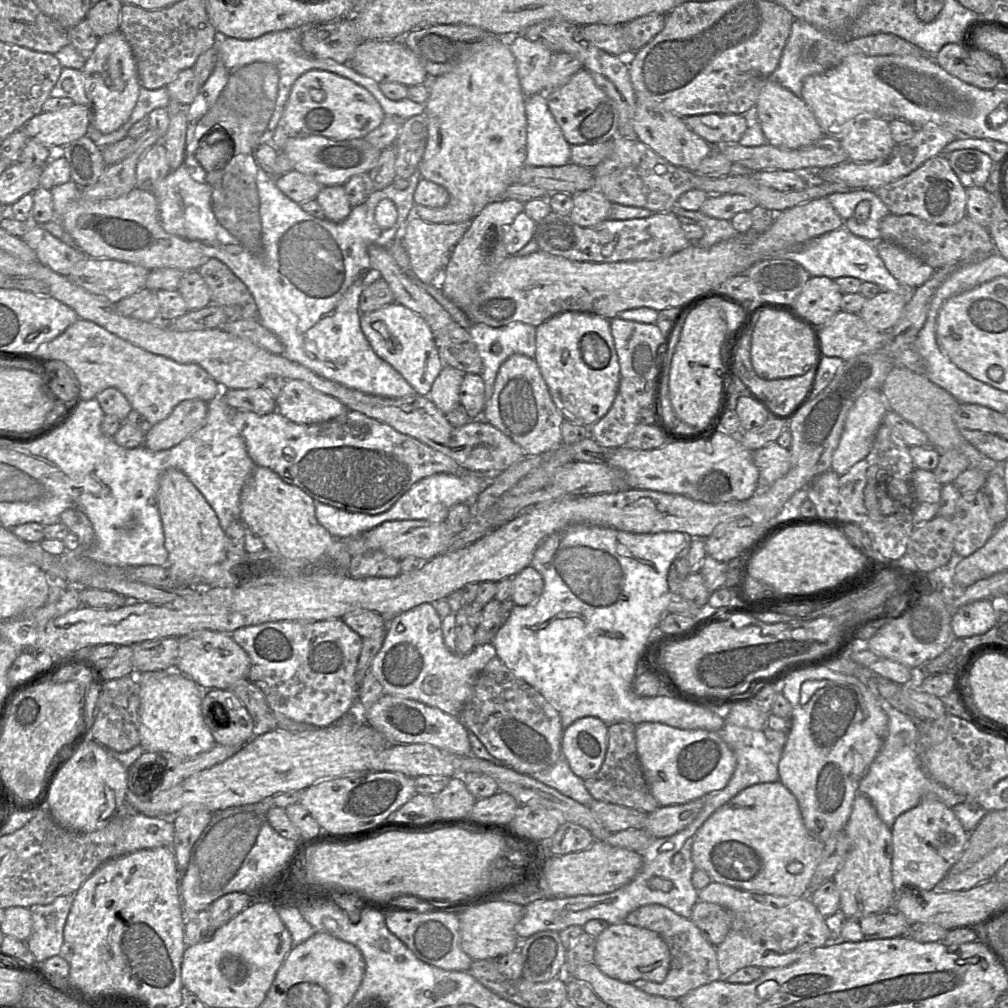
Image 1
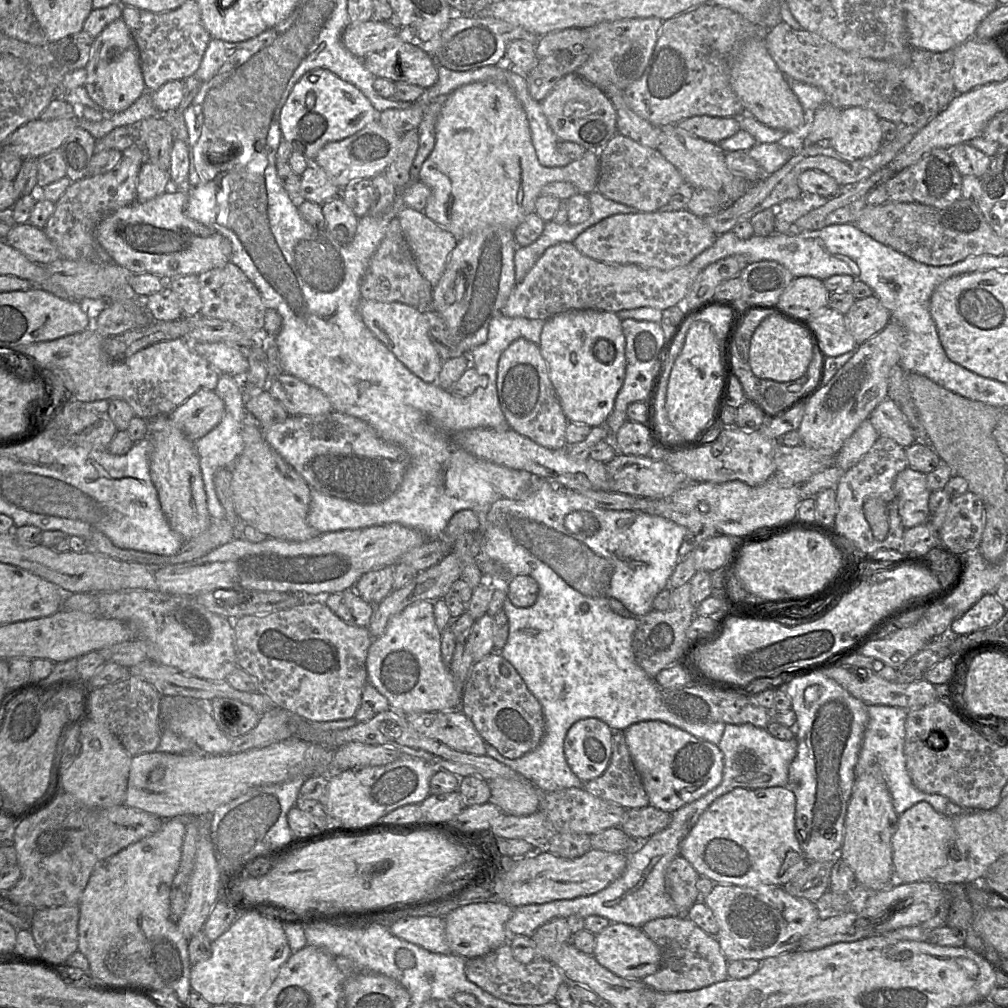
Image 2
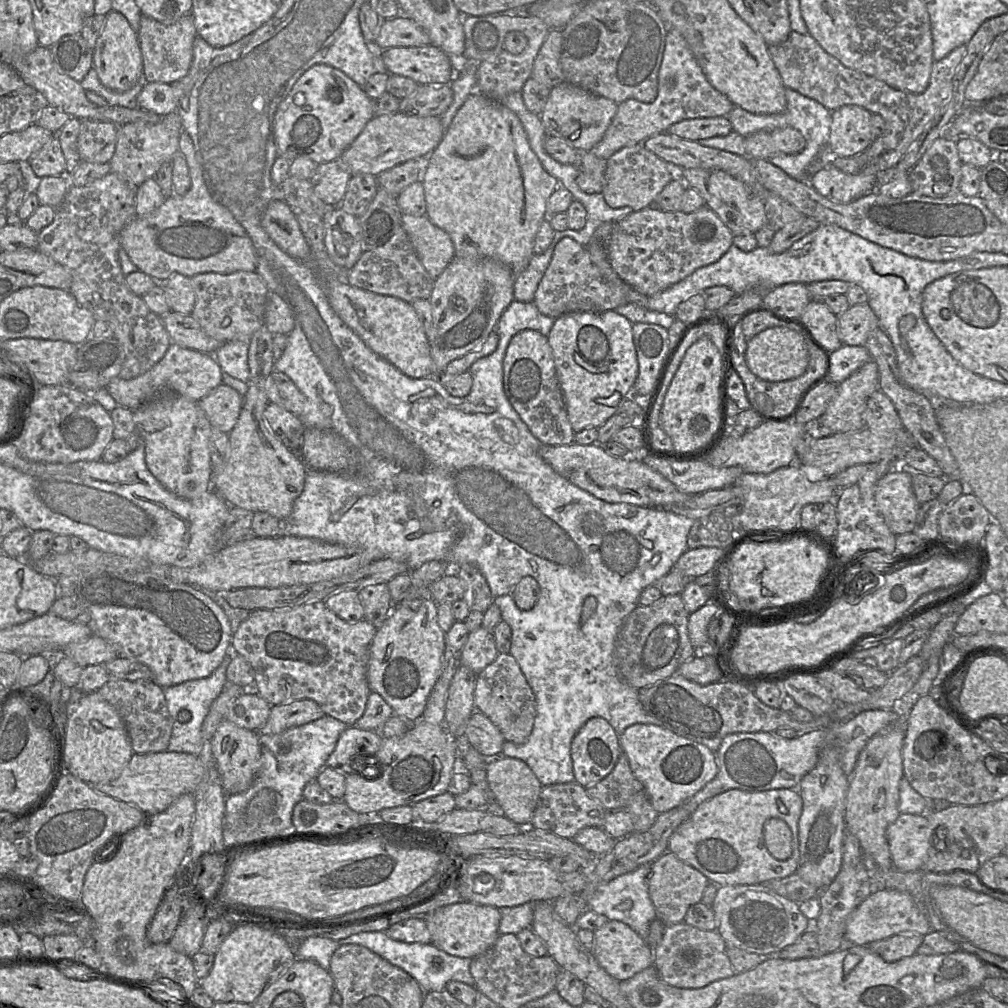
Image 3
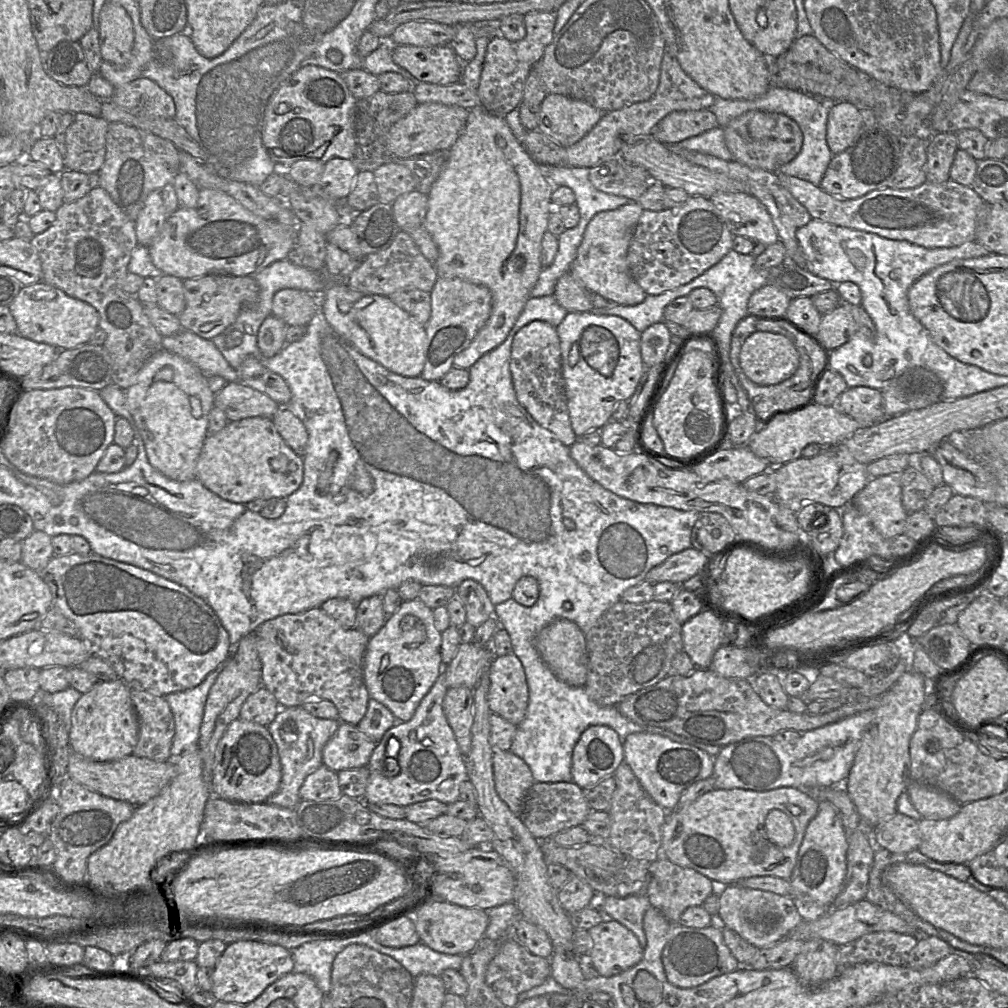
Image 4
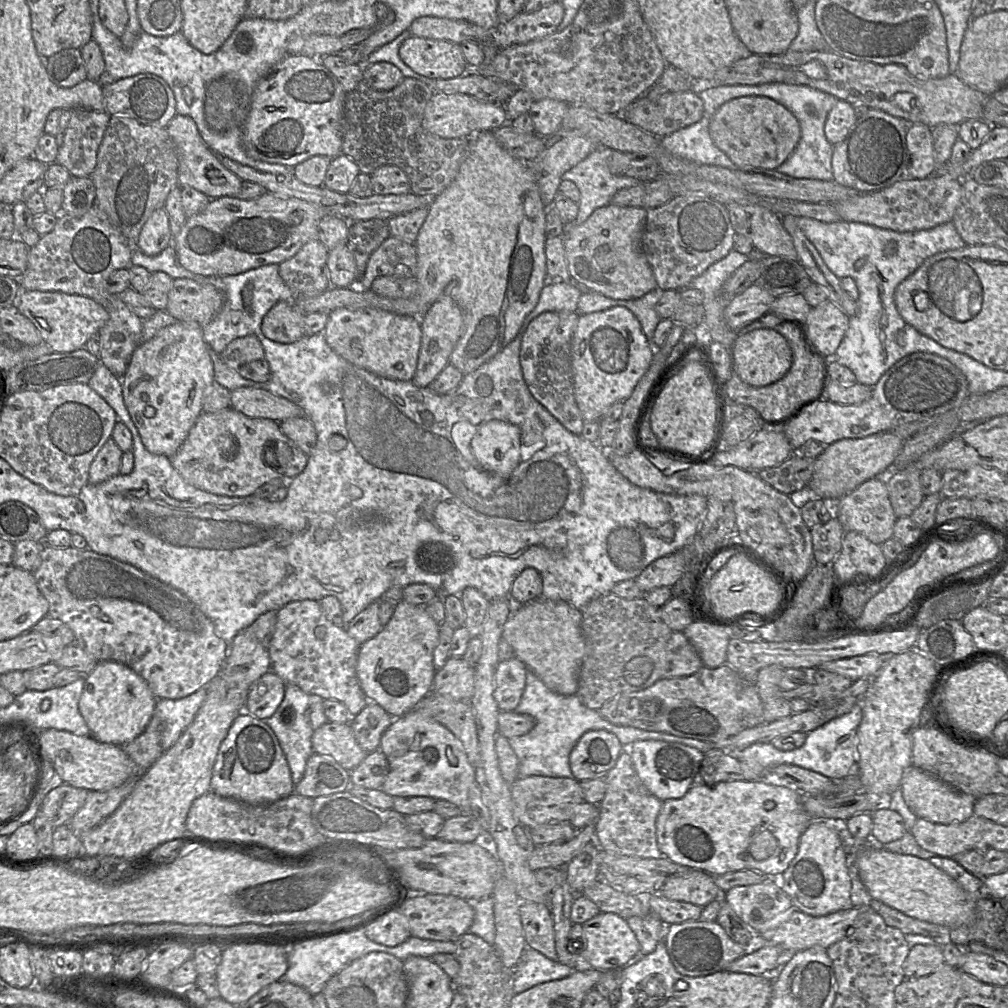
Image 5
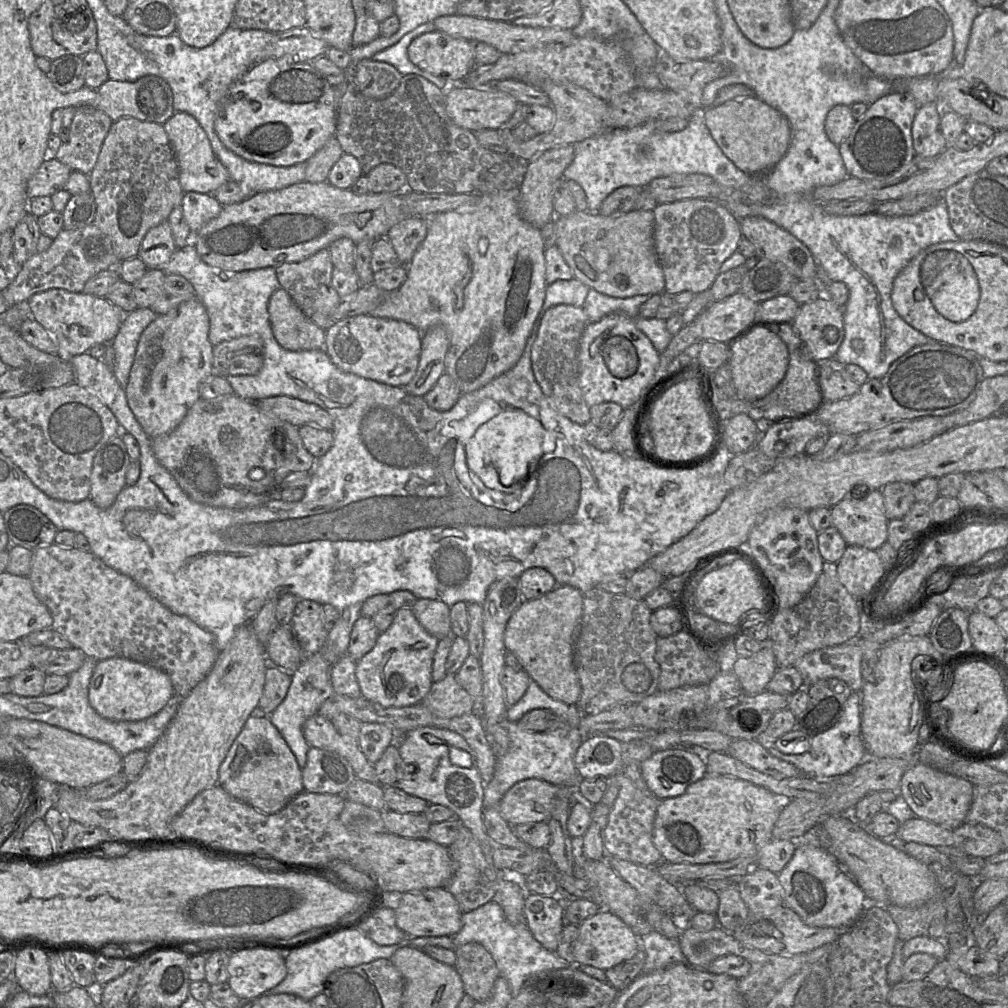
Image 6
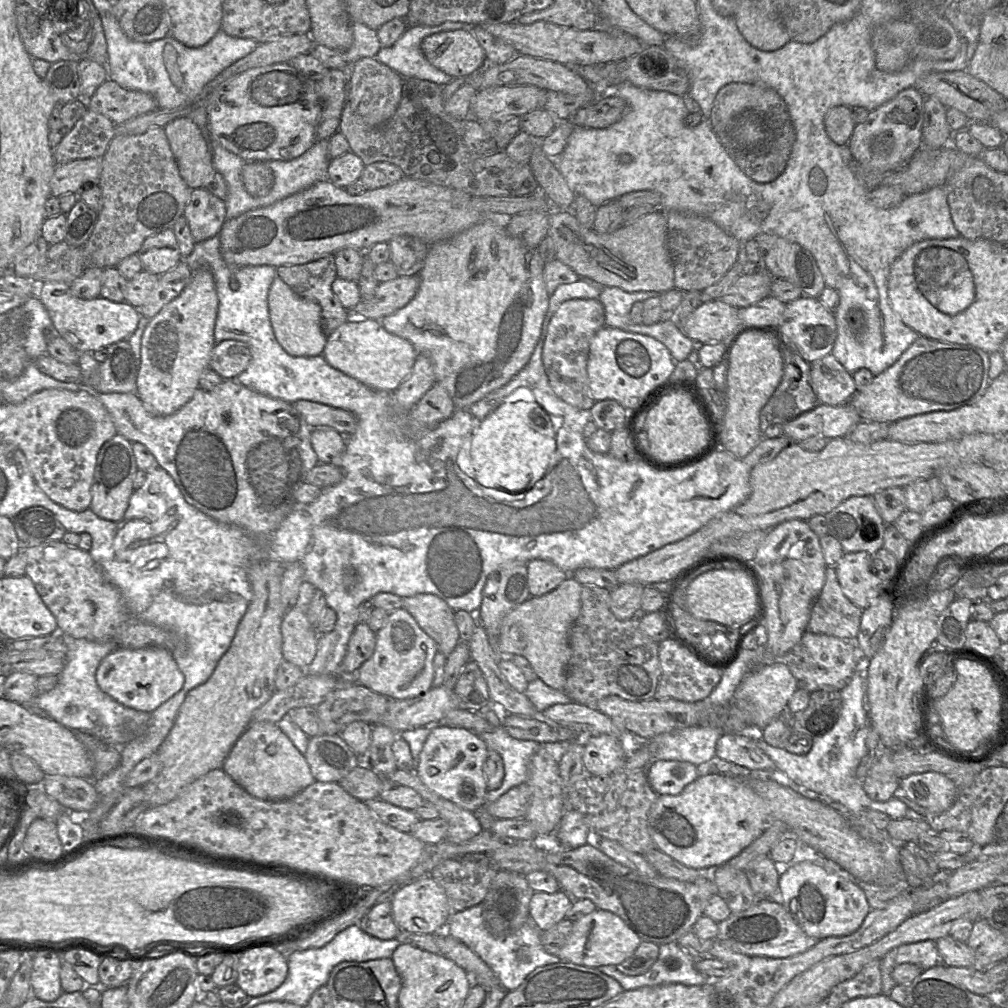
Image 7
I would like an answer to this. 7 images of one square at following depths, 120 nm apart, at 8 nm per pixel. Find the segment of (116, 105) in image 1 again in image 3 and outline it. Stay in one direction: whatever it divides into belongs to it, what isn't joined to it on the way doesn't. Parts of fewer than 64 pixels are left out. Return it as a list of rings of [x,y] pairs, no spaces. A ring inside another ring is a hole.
[[[114,10],[106,15],[103,29],[93,47],[93,66],[101,84],[116,92],[130,90],[143,77],[143,61],[137,33],[127,19]]]

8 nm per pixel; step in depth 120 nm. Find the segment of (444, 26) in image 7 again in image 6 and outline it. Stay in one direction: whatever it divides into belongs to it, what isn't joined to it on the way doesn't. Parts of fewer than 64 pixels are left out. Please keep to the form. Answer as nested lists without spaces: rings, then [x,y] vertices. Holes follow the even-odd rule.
[[[433,22],[421,24],[412,31],[405,34],[394,45],[374,54],[371,59],[373,61],[386,62],[394,66],[402,76],[408,74],[419,75],[437,86],[439,89],[446,91],[447,84],[449,83],[448,81],[421,70],[408,58],[408,47],[410,43],[419,35],[433,31],[436,31]]]

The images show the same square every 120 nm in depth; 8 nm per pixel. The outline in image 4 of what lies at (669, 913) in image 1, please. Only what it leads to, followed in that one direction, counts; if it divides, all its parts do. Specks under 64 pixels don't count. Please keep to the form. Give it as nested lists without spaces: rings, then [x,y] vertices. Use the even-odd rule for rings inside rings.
[[[716,922],[705,928],[673,925],[662,951],[667,980],[680,988],[692,988],[708,980],[738,970],[742,965],[724,942],[721,925]]]

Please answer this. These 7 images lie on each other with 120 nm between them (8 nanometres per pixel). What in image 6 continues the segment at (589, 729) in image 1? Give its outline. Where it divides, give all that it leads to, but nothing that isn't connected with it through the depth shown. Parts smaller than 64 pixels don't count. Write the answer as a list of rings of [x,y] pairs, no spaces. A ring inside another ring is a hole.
[[[595,734],[578,748],[574,764],[580,779],[609,778],[620,770],[623,744],[610,736]]]

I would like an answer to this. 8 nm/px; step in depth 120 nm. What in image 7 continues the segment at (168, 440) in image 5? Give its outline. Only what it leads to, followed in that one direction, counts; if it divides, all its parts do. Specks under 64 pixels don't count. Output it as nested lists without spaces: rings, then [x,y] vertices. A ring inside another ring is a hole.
[[[201,268],[178,297],[149,320],[141,338],[136,395],[154,415],[171,415],[183,407],[199,388],[199,379],[210,368],[215,346],[214,328],[218,296],[212,272]]]

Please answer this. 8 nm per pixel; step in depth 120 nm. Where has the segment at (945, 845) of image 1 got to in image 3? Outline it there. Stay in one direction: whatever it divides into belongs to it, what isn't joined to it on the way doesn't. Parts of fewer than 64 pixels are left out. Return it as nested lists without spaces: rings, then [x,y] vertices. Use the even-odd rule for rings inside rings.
[[[899,814],[886,831],[892,865],[902,872],[923,868],[931,843],[931,829],[925,815]]]

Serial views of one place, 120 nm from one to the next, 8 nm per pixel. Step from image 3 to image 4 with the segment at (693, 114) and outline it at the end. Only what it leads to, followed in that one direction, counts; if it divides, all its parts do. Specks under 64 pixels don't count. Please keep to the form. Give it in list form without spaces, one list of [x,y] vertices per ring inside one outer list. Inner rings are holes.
[[[667,50],[662,57],[659,84],[652,95],[652,97],[646,101],[632,103],[626,105],[618,110],[613,110],[604,113],[597,124],[578,142],[566,147],[566,159],[565,163],[569,166],[575,167],[592,167],[596,164],[603,162],[609,158],[618,157],[620,148],[622,146],[621,137],[623,135],[634,135],[643,137],[652,137],[651,131],[655,125],[662,120],[666,115],[673,111],[691,111],[691,110],[702,110],[709,109],[716,99],[716,96],[712,93],[703,89],[697,84],[690,76],[688,76],[680,67],[676,58]]]

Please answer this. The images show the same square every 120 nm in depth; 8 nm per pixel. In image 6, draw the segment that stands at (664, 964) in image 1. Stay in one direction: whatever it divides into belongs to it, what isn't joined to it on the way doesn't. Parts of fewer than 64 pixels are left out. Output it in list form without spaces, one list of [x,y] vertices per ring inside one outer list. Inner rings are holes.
[[[600,910],[584,920],[578,927],[579,936],[572,949],[576,963],[606,971],[631,959],[640,949],[640,938],[625,922],[609,910]]]

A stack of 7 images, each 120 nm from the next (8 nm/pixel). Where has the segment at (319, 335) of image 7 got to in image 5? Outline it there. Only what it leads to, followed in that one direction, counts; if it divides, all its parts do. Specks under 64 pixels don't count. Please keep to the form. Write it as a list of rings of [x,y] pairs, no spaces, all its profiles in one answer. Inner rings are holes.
[[[280,301],[264,316],[261,331],[274,342],[294,343],[305,336],[304,316],[292,301]]]

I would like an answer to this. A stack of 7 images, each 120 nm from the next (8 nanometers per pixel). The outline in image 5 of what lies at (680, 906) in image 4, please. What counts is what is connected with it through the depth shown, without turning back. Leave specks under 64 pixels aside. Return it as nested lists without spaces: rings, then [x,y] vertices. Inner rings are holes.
[[[700,870],[668,880],[658,893],[669,900],[688,902],[701,908],[723,897],[714,877]]]

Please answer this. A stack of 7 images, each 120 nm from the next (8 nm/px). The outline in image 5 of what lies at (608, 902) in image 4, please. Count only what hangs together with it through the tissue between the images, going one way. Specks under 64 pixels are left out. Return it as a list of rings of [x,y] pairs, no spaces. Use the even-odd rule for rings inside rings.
[[[655,914],[633,916],[626,919],[626,921],[639,941],[641,956],[649,955],[655,950],[660,941],[665,941],[667,925]]]

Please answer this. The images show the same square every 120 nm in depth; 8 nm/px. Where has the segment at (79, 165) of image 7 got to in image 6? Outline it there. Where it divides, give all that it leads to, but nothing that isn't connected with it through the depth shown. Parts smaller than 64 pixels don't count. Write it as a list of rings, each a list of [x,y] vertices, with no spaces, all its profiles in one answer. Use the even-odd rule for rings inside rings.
[[[48,156],[27,184],[29,200],[36,197],[51,196],[62,190],[72,169],[58,161],[54,156]]]

